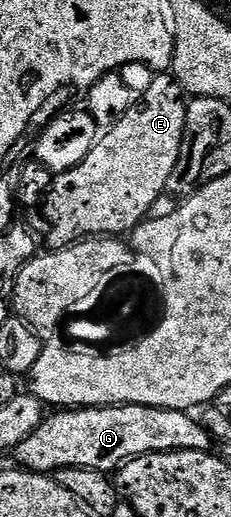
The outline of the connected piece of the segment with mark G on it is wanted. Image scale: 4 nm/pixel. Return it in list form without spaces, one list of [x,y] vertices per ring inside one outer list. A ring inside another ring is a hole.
[[[83,406],[61,408],[42,417],[39,428],[17,445],[16,465],[34,474],[56,475],[63,468],[116,471],[144,454],[172,450],[212,451],[215,439],[192,413],[154,406]]]

